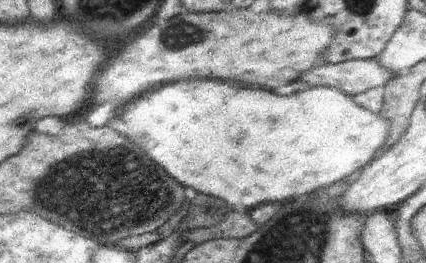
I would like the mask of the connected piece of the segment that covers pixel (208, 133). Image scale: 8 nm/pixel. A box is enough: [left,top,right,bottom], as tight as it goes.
[121,78,389,210]

